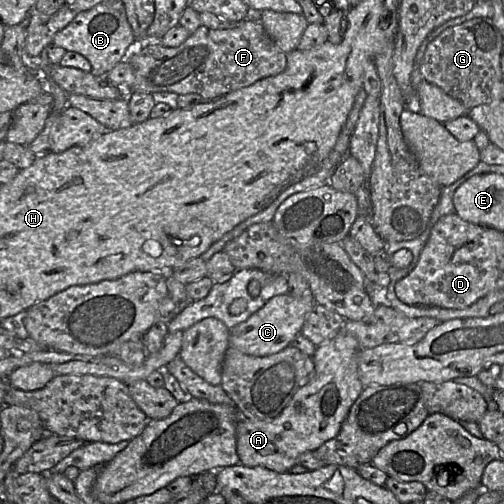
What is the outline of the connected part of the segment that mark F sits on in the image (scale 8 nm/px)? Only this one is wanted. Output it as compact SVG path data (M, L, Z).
M243 20L231 29L209 29L201 25L182 44L165 47L149 43L140 50L134 50L124 61L133 67L134 81L130 92L155 93L173 92L178 95L197 93L205 100L214 100L229 92L252 85L258 80L282 73L287 65L286 53L280 50L265 31L261 23Z

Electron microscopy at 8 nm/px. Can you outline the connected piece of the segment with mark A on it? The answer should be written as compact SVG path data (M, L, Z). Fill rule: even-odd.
M344 328L334 338L323 342L312 356L315 369L310 381L300 387L287 407L274 419L250 420L240 418L236 426L236 451L240 464L247 467L261 466L286 473L297 464L297 458L303 452L313 452L328 440L336 437L349 410L363 390L359 379L357 355L360 351L358 341Z

